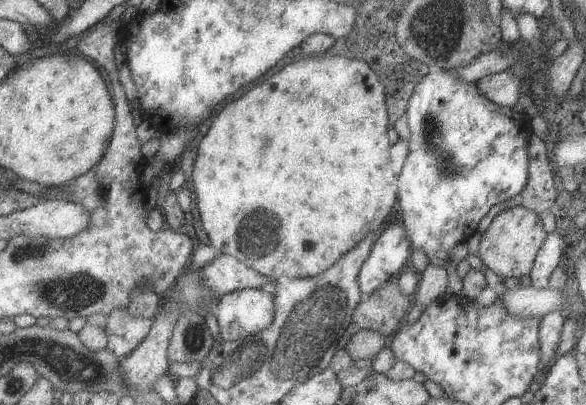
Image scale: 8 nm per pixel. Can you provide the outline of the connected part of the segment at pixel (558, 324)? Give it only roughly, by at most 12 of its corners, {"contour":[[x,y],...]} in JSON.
{"contour":[[544,314],[539,322],[541,371],[535,384],[556,359],[564,317]]}

